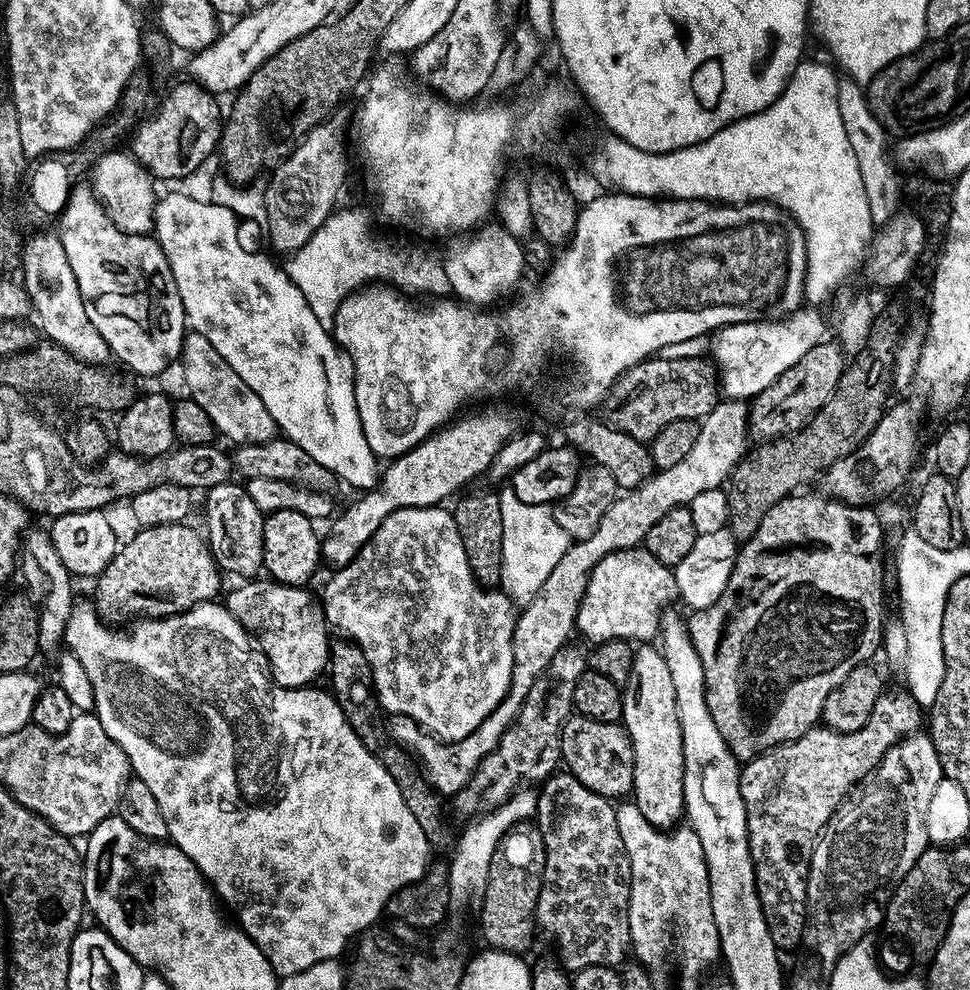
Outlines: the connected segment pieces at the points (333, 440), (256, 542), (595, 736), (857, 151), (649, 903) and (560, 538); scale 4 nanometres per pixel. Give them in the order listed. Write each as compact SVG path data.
M172 192L169 196L161 195L155 203L154 239L160 243L160 248L166 254L168 265L174 274L174 282L178 286L178 294L182 298L187 323L195 331L207 336L210 343L218 350L218 354L222 354L225 362L246 382L246 386L250 386L260 395L262 402L275 418L279 431L287 439L293 440L298 446L302 446L302 450L306 450L306 454L310 454L310 458L314 458L316 462L326 466L326 470L330 470L337 481L344 483L345 480L346 483L360 488L358 490L374 489L378 483L378 468L376 472L378 458L372 452L362 430L362 422L356 405L356 385L351 359L342 351L341 345L334 339L333 333L314 314L314 310L310 308L310 302L306 300L302 290L292 280L291 275L285 269L283 272L270 257L263 256L260 252L251 252L240 241L240 228L236 225L238 217L228 208L227 204L214 204L207 199L204 200L195 200L194 197L187 196L184 192Z
M236 482L227 484L215 484L213 488L207 489L204 500L204 516L208 519L208 532L206 539L209 548L212 549L212 556L225 573L233 572L236 578L252 578L257 575L256 571L264 568L264 521L265 513L250 498L247 487L236 485Z
M573 714L560 729L560 754L563 767L574 778L578 778L582 786L594 790L594 794L607 796L616 802L631 793L634 782L634 746L623 723L598 722Z
M841 79L838 86L838 110L842 113L842 126L846 126L846 138L850 138L850 146L854 149L854 158L858 158L858 170L862 173L862 190L866 190L866 202L870 202L872 223L884 226L901 211L902 172L890 151L890 144L888 148L889 133L881 124L874 108L872 112L867 98L864 97L864 91L855 80Z
M634 802L617 803L615 810L618 834L622 834L630 862L628 939L631 951L636 951L635 959L651 966L662 963L668 951L669 955L684 952L684 948L700 948L700 956L720 952L720 935L714 920L708 920L710 878L698 834L691 826L665 830L646 822Z
M511 490L501 491L500 509L502 510L502 522L504 523L504 533L502 534L502 577L503 591L512 597L517 605L525 606L538 595L542 590L542 584L546 582L554 566L562 559L562 554L570 543L570 538L562 526L558 526L555 511L546 504L523 504L516 493Z

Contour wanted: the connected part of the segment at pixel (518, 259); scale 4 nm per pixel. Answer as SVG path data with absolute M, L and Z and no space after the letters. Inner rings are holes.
M501 223L491 224L468 237L453 239L456 241L447 248L442 262L449 289L459 299L476 306L491 305L488 303L510 293L522 276L526 260L523 243Z

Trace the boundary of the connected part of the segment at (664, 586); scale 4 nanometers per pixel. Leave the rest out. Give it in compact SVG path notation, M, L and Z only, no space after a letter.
M643 546L620 549L606 554L589 574L589 584L578 606L575 631L591 642L651 641L660 628L664 607L677 596L676 574L669 565L658 562Z

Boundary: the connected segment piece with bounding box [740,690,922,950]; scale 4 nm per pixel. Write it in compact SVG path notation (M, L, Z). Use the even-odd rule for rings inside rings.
M885 690L881 692L878 702L874 702L874 710L862 730L833 732L827 726L817 726L796 740L763 752L761 756L756 756L743 765L740 789L748 819L748 845L752 864L756 867L756 889L762 902L762 914L766 918L770 938L774 938L777 948L787 950L795 944L797 947L804 939L804 925L808 914L808 860L812 856L817 836L845 796L879 766L886 750L919 729L916 727L920 724L920 715L920 705L914 702L907 690Z

